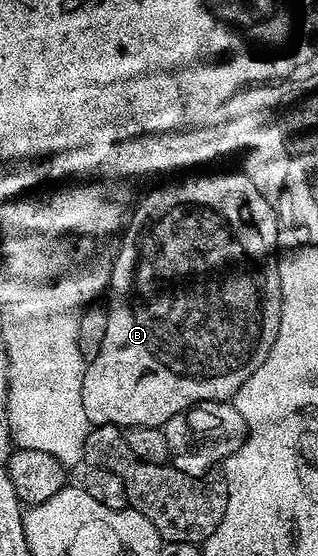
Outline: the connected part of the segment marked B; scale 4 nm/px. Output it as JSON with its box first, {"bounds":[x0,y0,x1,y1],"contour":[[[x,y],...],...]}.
{"bounds":[82,175,280,429],"contour":[[[200,175],[197,179],[184,179],[181,183],[172,183],[169,187],[160,187],[152,191],[140,204],[135,204],[126,226],[123,228],[124,240],[120,243],[120,252],[115,252],[112,260],[112,278],[107,292],[106,338],[102,340],[102,349],[84,368],[82,381],[82,409],[86,409],[89,424],[112,423],[121,429],[125,427],[163,428],[170,417],[182,413],[195,403],[218,403],[231,400],[242,389],[242,385],[262,365],[278,337],[280,324],[280,269],[277,256],[272,250],[278,247],[278,221],[276,209],[268,202],[262,192],[250,181],[247,175]]]}

